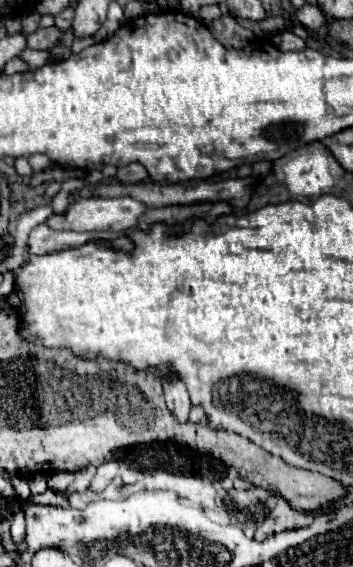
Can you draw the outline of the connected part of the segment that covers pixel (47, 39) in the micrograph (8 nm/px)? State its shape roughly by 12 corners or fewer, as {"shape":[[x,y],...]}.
{"shape":[[57,26],[37,28],[27,36],[27,46],[51,50],[61,30]]}

